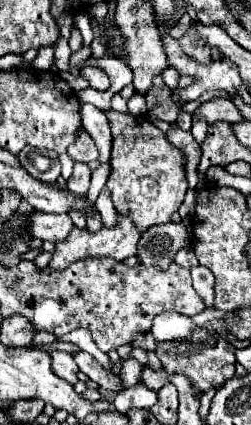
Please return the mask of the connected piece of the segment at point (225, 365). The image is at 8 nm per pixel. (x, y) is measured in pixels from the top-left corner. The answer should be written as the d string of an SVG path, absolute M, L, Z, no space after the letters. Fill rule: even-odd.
M219 338L215 346L205 346L199 352L195 352L195 344L187 340L157 342L155 354L161 360L163 370L167 370L169 374L183 374L189 378L189 382L197 390L197 396L205 394L211 388L219 390L227 380L235 376L235 346L227 338Z

